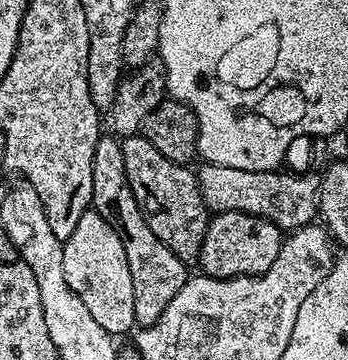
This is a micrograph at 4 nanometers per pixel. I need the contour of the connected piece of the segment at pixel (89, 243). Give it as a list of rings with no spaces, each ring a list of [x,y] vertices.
[[[94,210],[81,214],[77,227],[69,238],[63,241],[63,261],[65,262],[65,282],[85,302],[89,314],[113,338],[119,338],[122,332],[130,333],[136,327],[133,314],[133,274],[129,274],[129,258],[125,258],[125,246]]]

